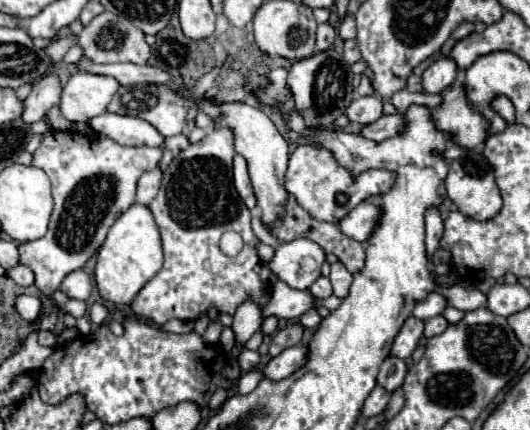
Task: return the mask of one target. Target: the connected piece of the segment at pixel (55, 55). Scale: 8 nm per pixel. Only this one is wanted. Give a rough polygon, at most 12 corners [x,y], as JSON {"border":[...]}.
{"border":[[54,42],[46,48],[52,62],[62,62],[76,42]]}

